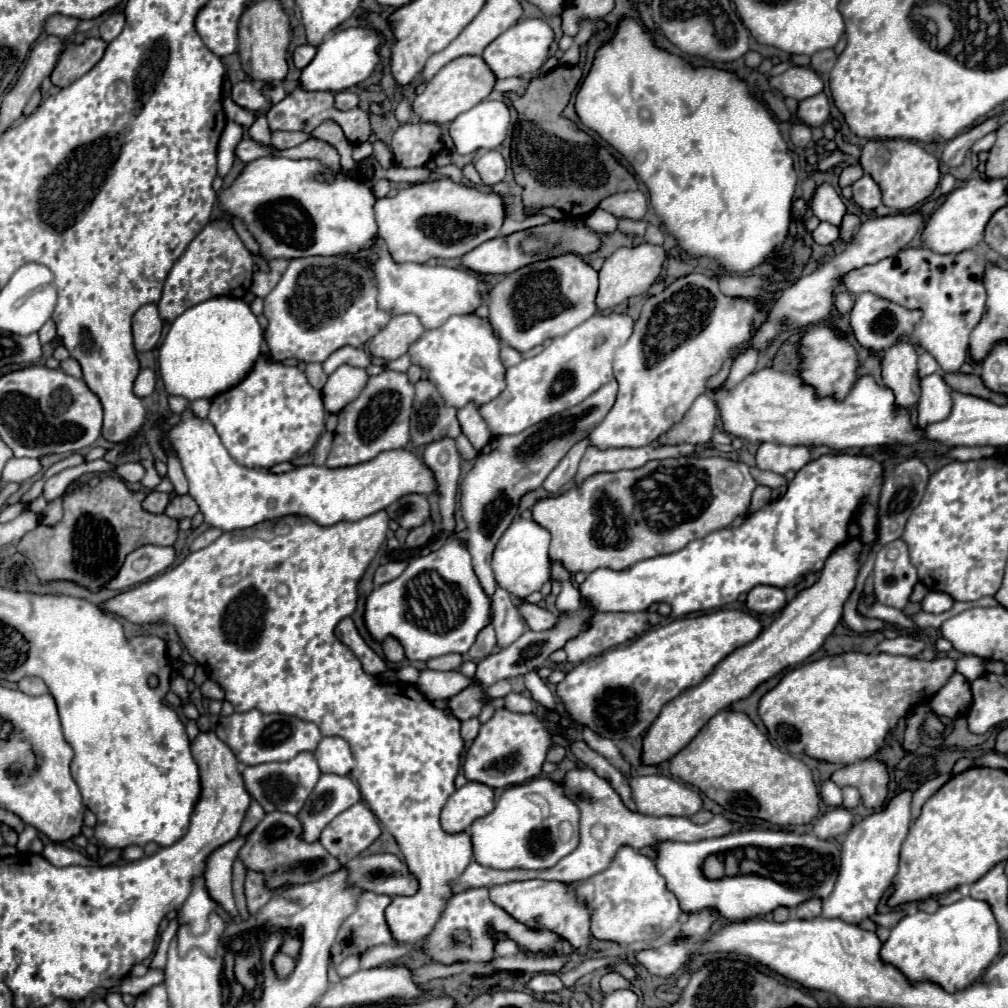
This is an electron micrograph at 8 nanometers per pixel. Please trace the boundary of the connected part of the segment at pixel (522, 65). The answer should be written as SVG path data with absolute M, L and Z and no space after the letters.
M526 18L508 28L498 40L494 40L482 54L486 64L498 78L512 78L512 76L532 76L540 70L540 66L548 60L550 44L554 42L552 28L540 18Z

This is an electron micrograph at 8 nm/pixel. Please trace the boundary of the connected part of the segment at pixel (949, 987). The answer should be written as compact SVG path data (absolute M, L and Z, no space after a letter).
M970 896L940 906L934 914L916 912L904 916L884 942L880 956L894 964L910 982L930 980L940 984L946 992L958 992L970 986L1000 952L1000 930L994 920L990 904Z

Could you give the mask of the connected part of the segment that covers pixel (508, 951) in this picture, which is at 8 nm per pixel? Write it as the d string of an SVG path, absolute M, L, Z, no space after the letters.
M494 934L494 938L498 940L496 942L496 954L498 956L514 956L514 954L520 952L518 946L512 940L506 940L502 934Z

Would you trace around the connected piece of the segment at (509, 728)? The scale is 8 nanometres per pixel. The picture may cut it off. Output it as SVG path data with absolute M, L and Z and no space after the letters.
M506 708L496 710L492 720L480 726L480 732L466 752L464 776L474 782L488 784L492 788L508 788L524 784L542 772L546 752L550 748L552 728L546 720L534 714L514 714Z

